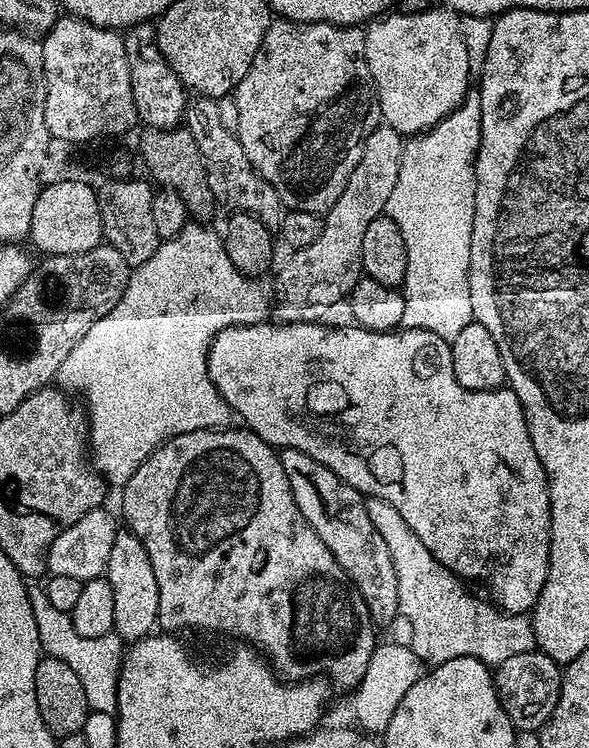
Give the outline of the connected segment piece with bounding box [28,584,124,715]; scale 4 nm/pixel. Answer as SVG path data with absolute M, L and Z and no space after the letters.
M31 585L28 598L35 624L38 626L38 636L41 649L49 656L62 659L82 682L89 711L116 714L117 708L117 678L123 659L124 644L114 632L102 635L100 638L85 638L78 634L69 613L57 610L51 605L41 585Z

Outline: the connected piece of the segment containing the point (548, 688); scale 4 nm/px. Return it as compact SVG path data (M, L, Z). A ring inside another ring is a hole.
M539 650L516 654L494 668L496 693L500 704L517 730L539 732L548 723L554 714L554 706L558 706L561 675L561 665Z

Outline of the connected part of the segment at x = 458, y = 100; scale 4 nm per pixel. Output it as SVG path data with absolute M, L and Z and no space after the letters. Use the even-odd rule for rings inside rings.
M443 6L424 8L421 12L396 12L371 21L364 33L366 62L370 66L372 85L380 99L383 123L401 134L423 134L442 122L464 101L470 91L470 58L466 58L466 42L462 42L460 16Z

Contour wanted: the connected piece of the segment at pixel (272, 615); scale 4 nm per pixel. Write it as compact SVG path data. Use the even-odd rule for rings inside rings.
M229 426L223 430L207 428L197 432L178 434L170 438L122 486L124 492L120 496L120 508L124 511L127 531L133 532L145 547L150 558L150 566L154 568L154 579L158 582L158 618L157 625L168 634L185 634L184 632L225 632L233 636L236 642L243 642L261 653L272 665L272 671L288 682L299 682L309 678L324 677L330 681L331 687L355 690L362 682L362 674L366 674L366 666L370 666L370 658L378 643L377 627L372 623L366 602L362 602L360 591L352 584L352 580L338 566L334 554L314 534L314 530L302 518L298 506L294 502L294 494L290 490L290 482L286 478L286 470L282 470L277 449L267 444L247 430Z

